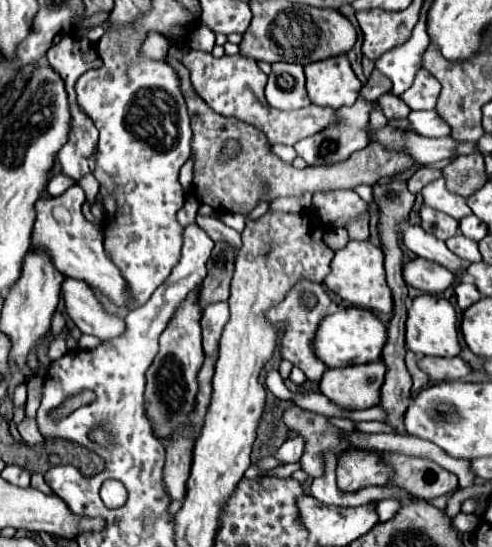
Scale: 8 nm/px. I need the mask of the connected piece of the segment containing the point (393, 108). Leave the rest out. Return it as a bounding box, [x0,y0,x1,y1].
[378,94,410,120]

